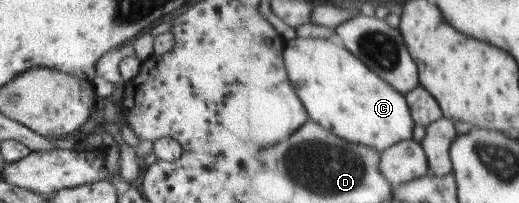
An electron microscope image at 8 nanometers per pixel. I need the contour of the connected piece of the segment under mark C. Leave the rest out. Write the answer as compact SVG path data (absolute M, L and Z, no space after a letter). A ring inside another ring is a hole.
M321 36L288 39L283 61L296 94L308 108L309 118L321 127L381 153L403 140L414 139L416 121L406 96L368 68L344 43Z

